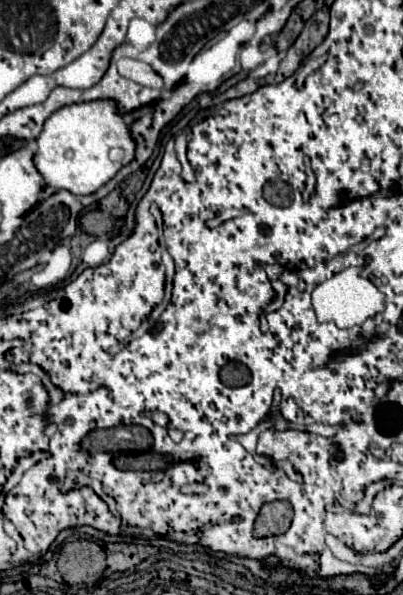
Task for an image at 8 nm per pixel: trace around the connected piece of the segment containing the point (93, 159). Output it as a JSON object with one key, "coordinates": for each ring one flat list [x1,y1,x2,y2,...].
{"coordinates":[[99,99,91,103,75,103,61,107,55,111,47,121,37,137,37,149,35,149,35,167,43,175,45,183,55,189,67,189,75,195,89,195,95,193,101,185,105,185,121,167,131,163,135,157,135,139,131,139,131,129,125,123,123,115,117,109,117,103,111,103,111,99]]}

